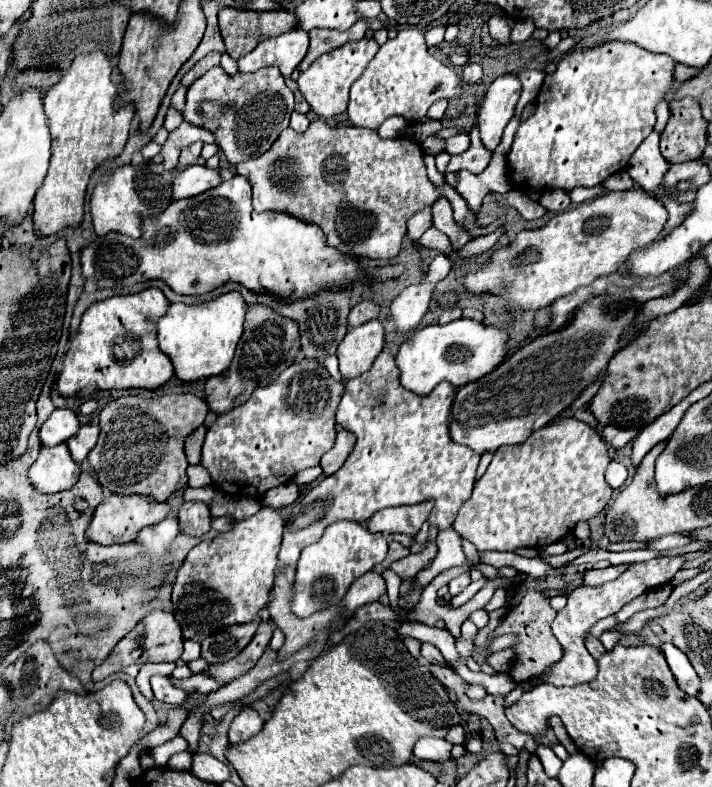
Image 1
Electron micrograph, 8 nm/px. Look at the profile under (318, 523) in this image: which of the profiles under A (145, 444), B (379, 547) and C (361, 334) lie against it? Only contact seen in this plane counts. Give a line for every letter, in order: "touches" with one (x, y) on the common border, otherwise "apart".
A: apart
B: touches (321, 536)
C: touches (370, 365)

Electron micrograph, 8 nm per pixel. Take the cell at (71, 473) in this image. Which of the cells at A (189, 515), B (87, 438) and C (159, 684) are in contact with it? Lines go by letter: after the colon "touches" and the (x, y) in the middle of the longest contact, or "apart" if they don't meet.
A: apart
B: touches (71, 456)
C: apart

